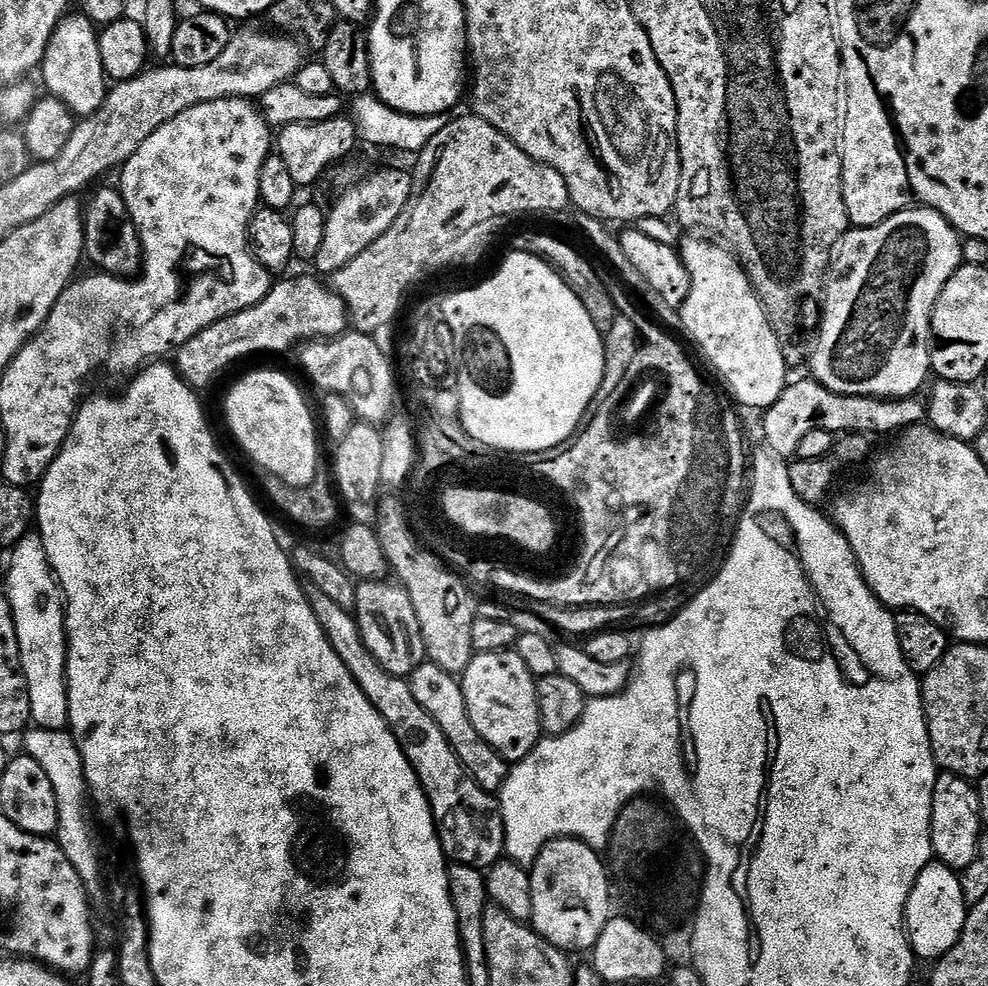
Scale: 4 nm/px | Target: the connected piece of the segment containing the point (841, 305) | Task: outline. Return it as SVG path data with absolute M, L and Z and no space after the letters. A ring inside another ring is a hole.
M913 206L895 212L872 228L853 227L845 232L834 249L824 282L820 326L810 353L811 379L847 396L897 400L917 395L919 388L929 383L932 372L932 311L938 294L942 294L946 282L959 270L963 258L960 233L933 208Z

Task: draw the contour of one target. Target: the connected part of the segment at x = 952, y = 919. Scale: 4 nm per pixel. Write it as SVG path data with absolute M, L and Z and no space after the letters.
M939 862L927 864L910 890L904 911L904 931L908 934L913 957L917 961L935 962L954 950L958 938L962 938L969 911L970 905L962 898L962 882L957 869Z

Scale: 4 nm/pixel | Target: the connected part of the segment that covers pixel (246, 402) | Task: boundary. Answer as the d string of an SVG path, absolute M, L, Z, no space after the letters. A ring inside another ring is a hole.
M252 372L249 376L244 376L228 392L228 397L224 400L224 416L228 419L228 428L232 431L234 439L240 443L240 448L257 464L260 468L265 468L268 476L276 476L281 482L288 485L289 488L301 488L310 482L316 480L320 464L320 448L316 445L316 424L312 421L312 412L308 409L308 404L304 401L304 396L300 393L300 388L284 372Z

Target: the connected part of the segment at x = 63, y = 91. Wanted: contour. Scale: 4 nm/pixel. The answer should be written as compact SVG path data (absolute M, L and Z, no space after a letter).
M82 14L65 15L54 30L46 46L42 73L47 95L61 100L77 118L93 116L108 96L110 81L104 74L102 54L98 54L100 41L97 29Z

